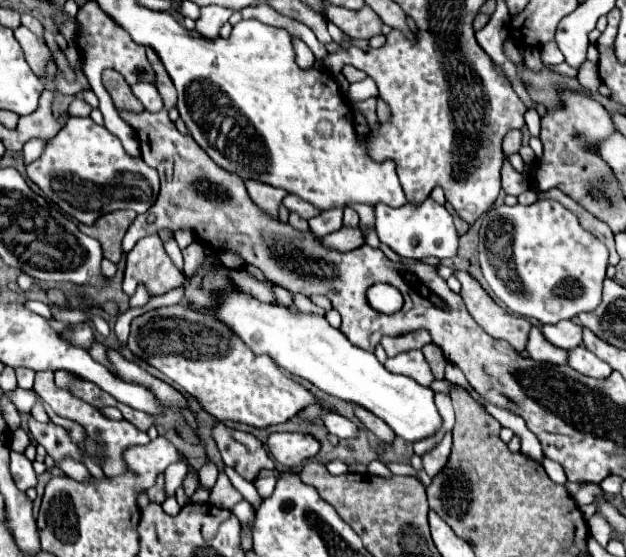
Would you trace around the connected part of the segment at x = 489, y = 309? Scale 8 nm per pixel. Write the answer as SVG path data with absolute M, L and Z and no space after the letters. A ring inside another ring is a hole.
M456 271L454 275L462 283L460 295L462 295L462 299L464 299L466 307L468 307L470 315L476 319L476 323L490 337L508 341L518 353L524 351L532 325L526 319L516 317L516 315L508 315L502 307L498 307L486 295L486 291L480 287L480 283L474 277L470 277L468 273Z

